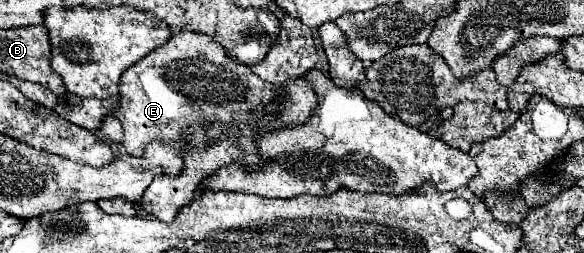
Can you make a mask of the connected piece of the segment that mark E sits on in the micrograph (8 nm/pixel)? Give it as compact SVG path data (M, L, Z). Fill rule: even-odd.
M197 32L173 34L167 44L123 72L119 86L121 108L115 116L125 130L125 150L131 156L143 156L145 146L151 142L183 144L183 172L179 172L179 176L157 176L157 182L151 182L139 206L147 214L169 224L181 208L203 192L203 180L213 176L219 168L241 164L247 172L259 170L263 156L257 148L257 128L269 126L277 130L285 126L301 126L317 106L317 94L305 78L285 82L285 102L281 102L281 92L281 86L265 84L265 80L255 76L249 66L229 60L229 54L219 44ZM273 100L281 102L277 118L267 114L267 106ZM213 124L221 124L229 130L243 124L243 128L209 144L207 128Z

